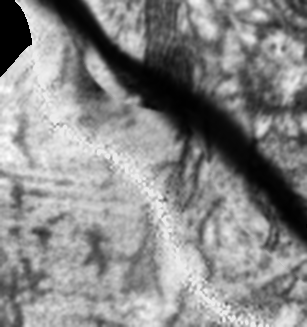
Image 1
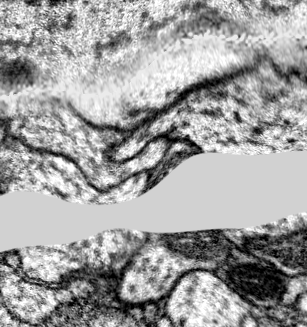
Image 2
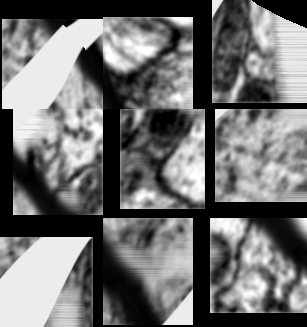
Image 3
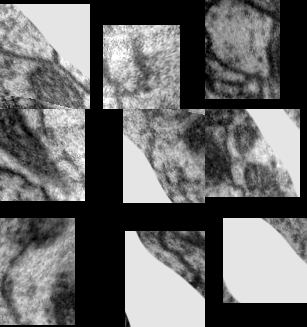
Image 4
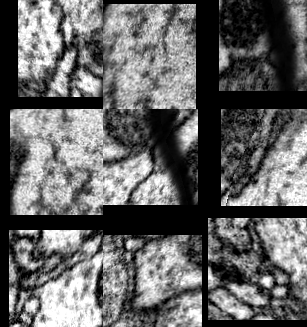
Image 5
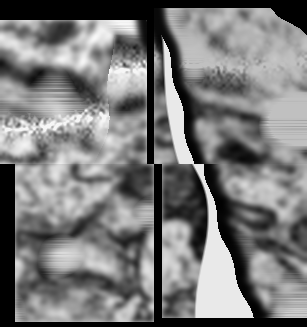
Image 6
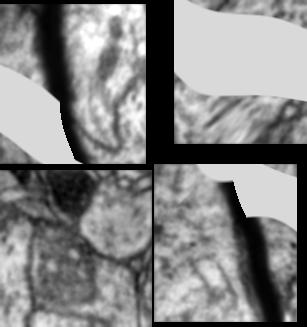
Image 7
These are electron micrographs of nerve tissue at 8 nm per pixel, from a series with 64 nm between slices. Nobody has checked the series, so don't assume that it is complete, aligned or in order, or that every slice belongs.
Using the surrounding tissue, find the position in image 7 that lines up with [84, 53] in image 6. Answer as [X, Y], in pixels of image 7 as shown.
[225, 272]

